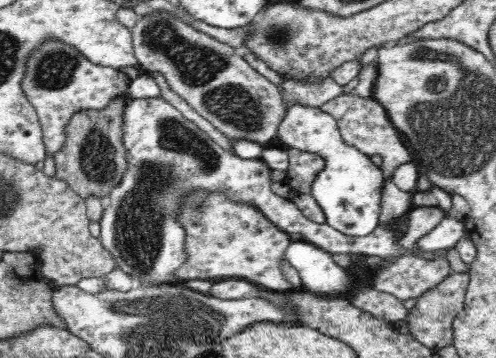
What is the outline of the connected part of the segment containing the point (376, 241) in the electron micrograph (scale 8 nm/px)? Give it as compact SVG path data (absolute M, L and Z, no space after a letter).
M160 96L149 98L149 99L135 99L132 103L133 106L126 106L124 112L124 126L125 126L125 136L123 137L123 142L125 142L124 147L128 151L128 168L126 168L126 174L124 176L124 180L122 180L122 184L114 188L112 192L110 192L110 196L107 197L105 204L106 208L104 210L104 216L102 216L102 220L100 220L101 226L101 237L99 238L102 241L102 244L106 249L108 249L112 255L114 255L114 260L116 262L116 266L122 268L125 272L130 274L134 281L140 280L144 283L168 283L168 282L178 282L174 277L176 271L179 269L179 266L183 263L183 260L186 258L185 255L185 232L184 229L181 227L181 224L177 223L177 208L179 207L179 202L181 201L181 196L190 189L197 189L197 188L204 188L206 191L224 191L230 199L234 201L244 201L250 204L256 205L268 220L272 221L274 225L276 225L279 229L282 229L284 232L288 234L300 234L300 240L306 241L316 245L318 248L327 250L329 253L332 252L352 252L352 254L356 255L370 255L373 254L374 256L381 256L384 257L391 257L395 258L396 256L403 256L403 255L416 255L418 257L422 257L427 261L437 261L441 262L442 265L445 264L444 261L439 258L437 251L412 251L412 249L406 248L400 244L401 234L400 229L398 229L398 219L390 220L387 223L382 223L378 225L374 232L368 234L366 237L352 237L345 234L342 234L339 230L328 226L325 222L322 224L318 224L313 220L306 218L300 212L296 203L294 203L293 199L287 199L283 196L278 196L274 191L272 191L270 180L270 167L264 163L264 160L261 158L240 158L237 154L234 154L230 149L226 149L222 147L222 145L217 144L206 132L203 132L198 125L195 125L193 122L190 122L183 114L177 110L174 105L171 105L165 98Z

